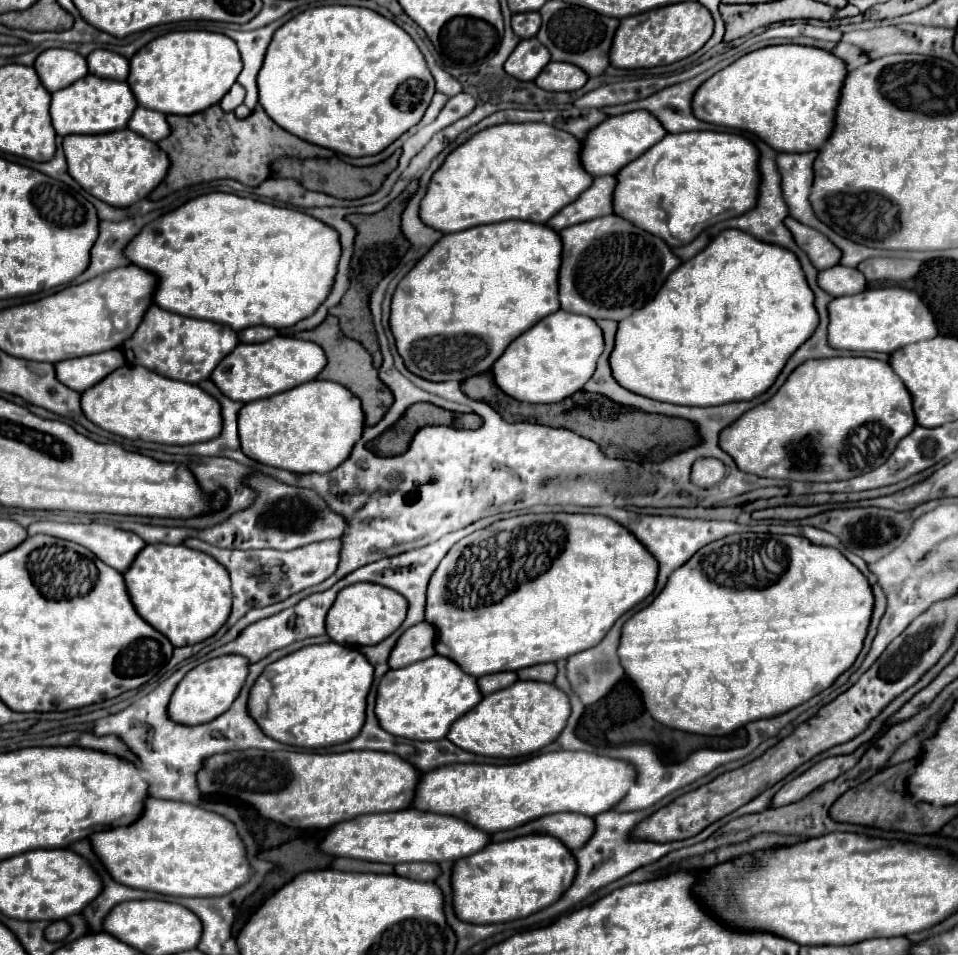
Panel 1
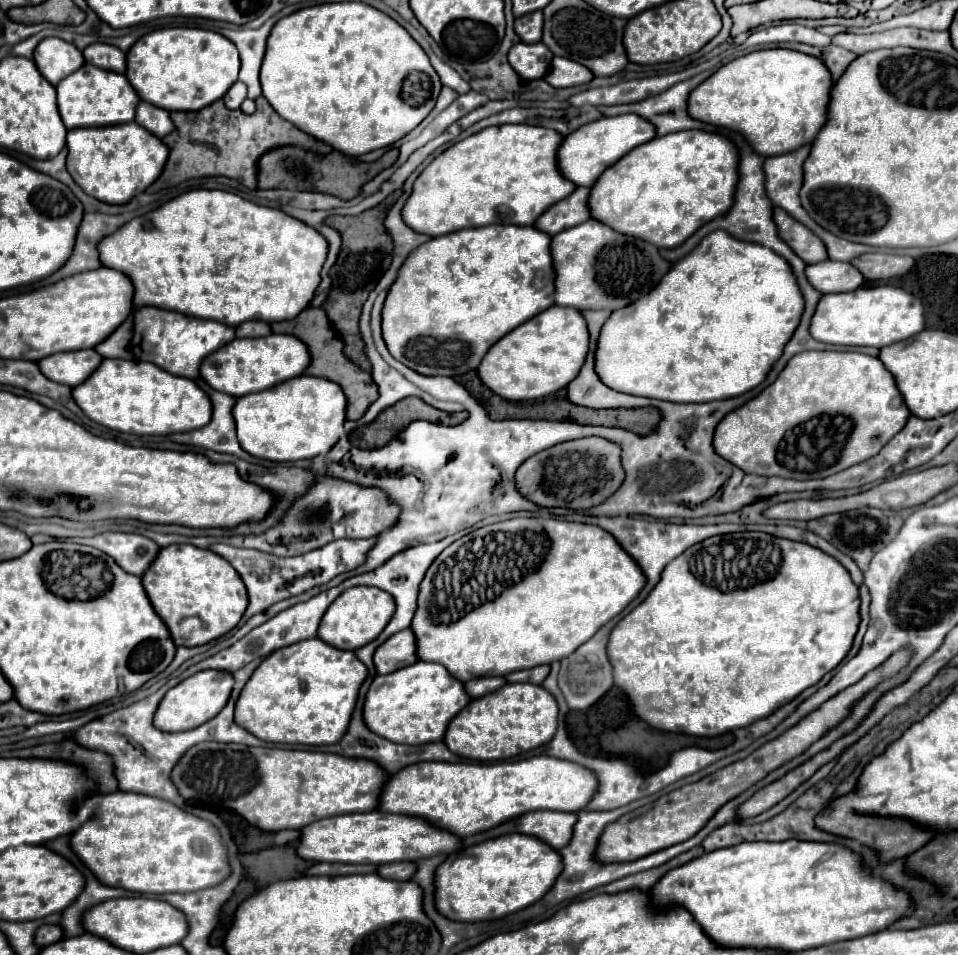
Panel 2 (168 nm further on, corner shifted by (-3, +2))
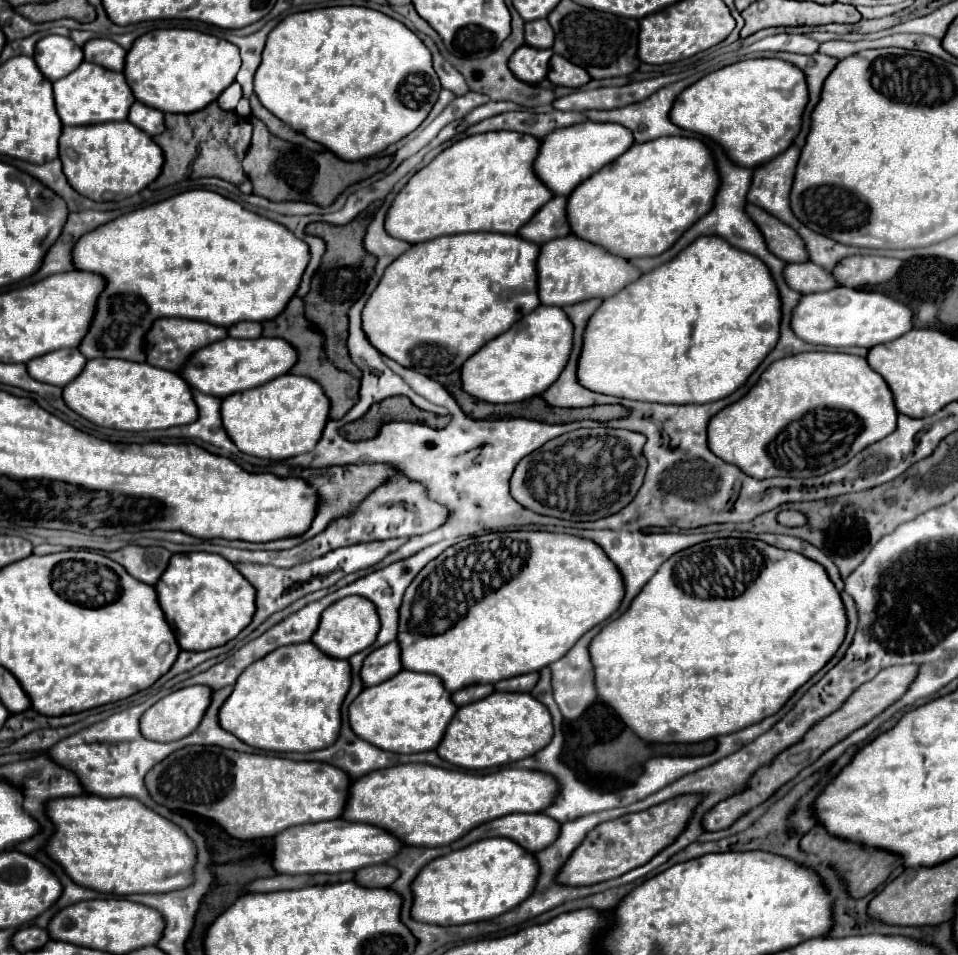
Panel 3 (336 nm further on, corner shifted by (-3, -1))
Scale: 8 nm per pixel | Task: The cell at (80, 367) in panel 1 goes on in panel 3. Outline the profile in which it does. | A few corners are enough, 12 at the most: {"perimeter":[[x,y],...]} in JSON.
{"perimeter":[[78,349],[26,363],[30,377],[66,387],[86,365]]}

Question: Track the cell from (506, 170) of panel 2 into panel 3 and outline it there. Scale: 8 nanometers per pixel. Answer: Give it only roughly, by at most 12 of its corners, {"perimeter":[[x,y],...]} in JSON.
{"perimeter":[[540,139],[456,141],[400,189],[386,233],[412,245],[514,235],[552,199]]}

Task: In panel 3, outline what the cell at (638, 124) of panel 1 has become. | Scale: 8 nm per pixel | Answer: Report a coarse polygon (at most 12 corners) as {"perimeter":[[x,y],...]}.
{"perimeter":[[584,121],[542,139],[534,169],[554,195],[634,143],[616,123]]}

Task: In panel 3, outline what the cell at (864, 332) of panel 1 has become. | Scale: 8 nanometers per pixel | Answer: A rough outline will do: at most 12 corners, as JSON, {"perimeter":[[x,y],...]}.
{"perimeter":[[834,287],[802,295],[796,337],[874,347],[912,329],[906,305]]}

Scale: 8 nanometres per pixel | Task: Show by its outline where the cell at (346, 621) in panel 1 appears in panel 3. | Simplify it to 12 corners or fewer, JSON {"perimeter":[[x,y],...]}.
{"perimeter":[[368,599],[330,605],[312,643],[348,659],[376,641],[380,619]]}

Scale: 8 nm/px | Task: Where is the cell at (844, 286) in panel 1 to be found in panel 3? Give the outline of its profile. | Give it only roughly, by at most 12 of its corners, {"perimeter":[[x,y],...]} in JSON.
{"perimeter":[[788,263],[784,279],[802,295],[838,287],[818,265]]}

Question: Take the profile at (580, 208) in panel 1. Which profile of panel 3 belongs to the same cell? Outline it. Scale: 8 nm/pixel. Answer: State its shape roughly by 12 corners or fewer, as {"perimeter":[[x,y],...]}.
{"perimeter":[[552,197],[518,237],[544,245],[570,235],[566,197]]}

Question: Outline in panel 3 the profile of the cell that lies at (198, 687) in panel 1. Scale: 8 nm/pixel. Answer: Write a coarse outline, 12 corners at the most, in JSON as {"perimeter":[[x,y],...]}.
{"perimeter":[[184,687],[142,717],[150,741],[176,741],[202,721],[212,691]]}

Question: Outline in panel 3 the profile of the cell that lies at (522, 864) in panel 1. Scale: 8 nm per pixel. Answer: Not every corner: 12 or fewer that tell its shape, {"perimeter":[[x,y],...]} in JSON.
{"perimeter":[[510,839],[436,857],[410,917],[488,921],[532,893],[538,865]]}

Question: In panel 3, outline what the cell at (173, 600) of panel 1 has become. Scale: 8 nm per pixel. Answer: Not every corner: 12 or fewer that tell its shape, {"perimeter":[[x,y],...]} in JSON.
{"perimeter":[[212,553],[172,555],[156,591],[178,645],[252,621],[256,589]]}

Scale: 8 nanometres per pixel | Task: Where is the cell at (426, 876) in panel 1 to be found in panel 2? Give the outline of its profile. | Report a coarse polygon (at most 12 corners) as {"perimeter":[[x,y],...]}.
{"perimeter":[[414,862],[378,866],[378,874],[390,880],[410,880],[418,868]]}

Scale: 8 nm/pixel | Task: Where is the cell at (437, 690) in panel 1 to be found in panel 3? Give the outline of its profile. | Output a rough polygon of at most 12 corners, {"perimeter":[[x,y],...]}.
{"perimeter":[[430,673],[362,689],[352,731],[392,753],[432,751],[456,707]]}

